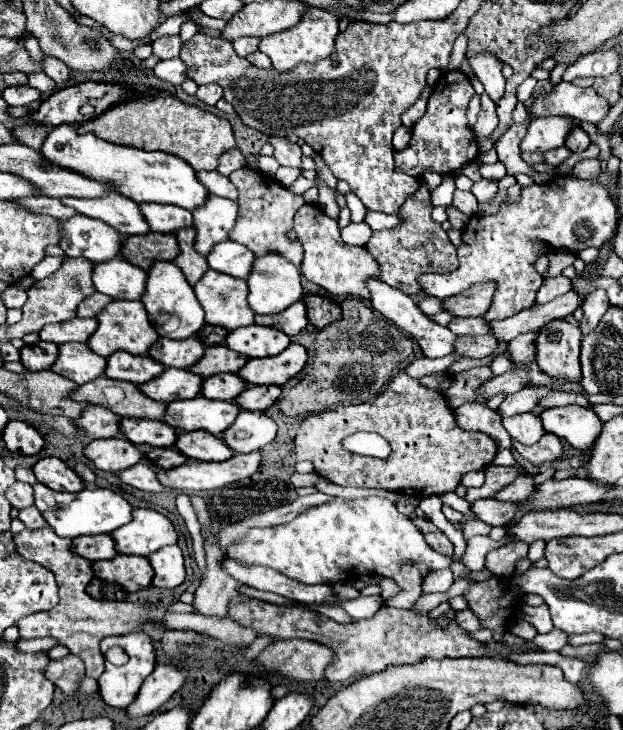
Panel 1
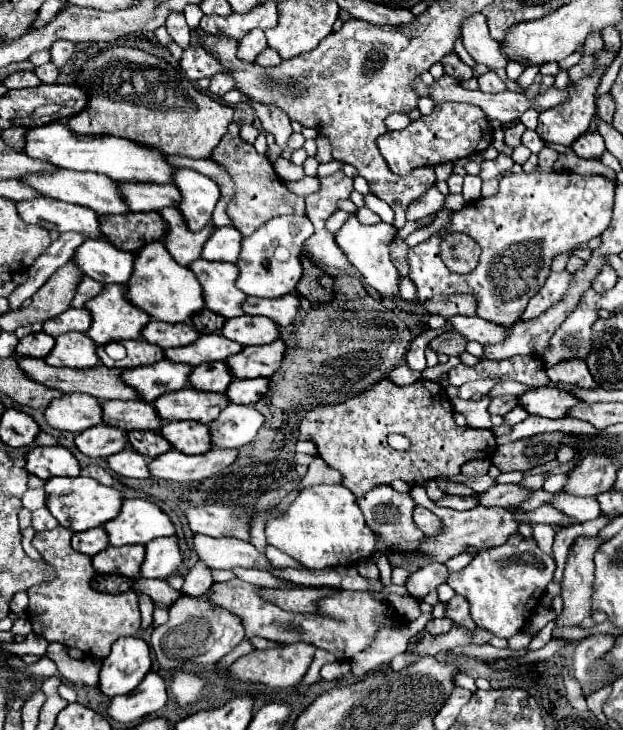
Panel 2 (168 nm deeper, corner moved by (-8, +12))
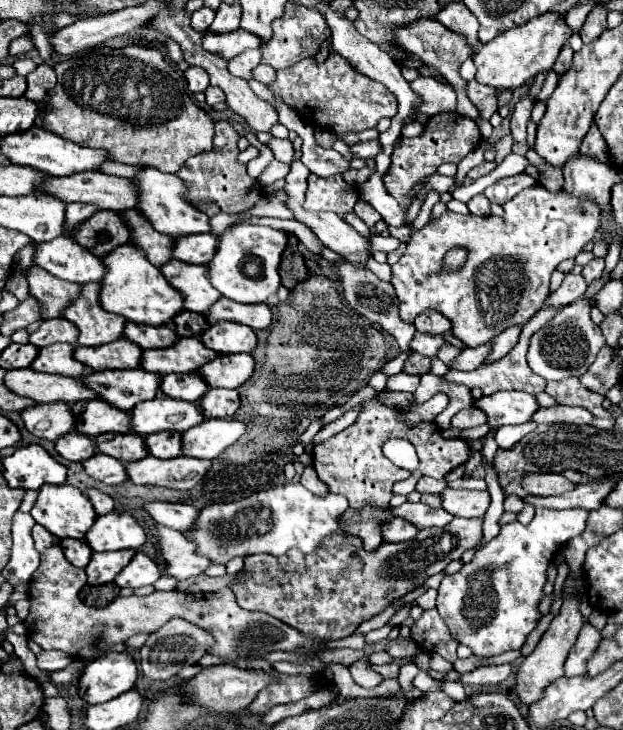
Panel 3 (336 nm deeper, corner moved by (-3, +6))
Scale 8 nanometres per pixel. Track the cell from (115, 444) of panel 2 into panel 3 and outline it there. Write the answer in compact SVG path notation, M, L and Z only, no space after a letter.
M78 432L64 434L62 438L58 438L54 442L54 446L56 446L56 452L62 458L72 460L72 462L82 462L82 460L86 460L86 458L96 454L94 442L90 438L86 438L84 434L78 434Z

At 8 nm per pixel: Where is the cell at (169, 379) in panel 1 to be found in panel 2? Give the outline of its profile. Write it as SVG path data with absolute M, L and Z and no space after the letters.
M159 360L151 366L139 366L123 370L121 378L133 386L143 400L153 402L155 398L163 396L165 392L181 390L189 384L193 366L189 364L177 364L171 360Z

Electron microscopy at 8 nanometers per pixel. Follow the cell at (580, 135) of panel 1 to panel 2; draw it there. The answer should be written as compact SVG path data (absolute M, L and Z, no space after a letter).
M585 132L581 134L573 144L571 148L575 150L577 156L581 158L601 158L603 150L605 150L605 144L603 144L603 138L599 136L599 132Z

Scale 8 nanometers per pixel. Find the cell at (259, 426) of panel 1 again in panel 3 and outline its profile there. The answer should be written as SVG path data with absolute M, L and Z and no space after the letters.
M210 418L202 426L182 432L182 454L208 460L218 458L244 432L246 426L234 418Z

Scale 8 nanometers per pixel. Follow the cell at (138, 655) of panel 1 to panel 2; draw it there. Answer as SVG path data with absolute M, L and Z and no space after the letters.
M123 636L113 644L99 674L99 688L111 698L133 692L151 670L151 652L143 638Z

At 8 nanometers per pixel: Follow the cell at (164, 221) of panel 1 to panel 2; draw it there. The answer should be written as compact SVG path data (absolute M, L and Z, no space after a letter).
M123 184L123 192L127 192L127 204L131 204L133 212L159 212L167 206L181 204L181 192L171 184Z

